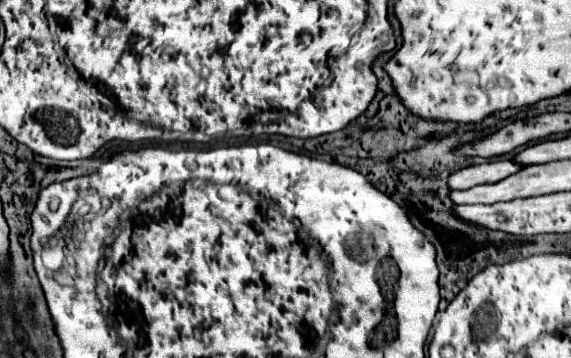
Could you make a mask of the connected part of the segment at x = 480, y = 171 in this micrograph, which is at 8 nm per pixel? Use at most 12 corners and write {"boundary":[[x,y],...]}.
{"boundary":[[515,161],[471,165],[449,177],[451,189],[499,183],[525,165]]}

